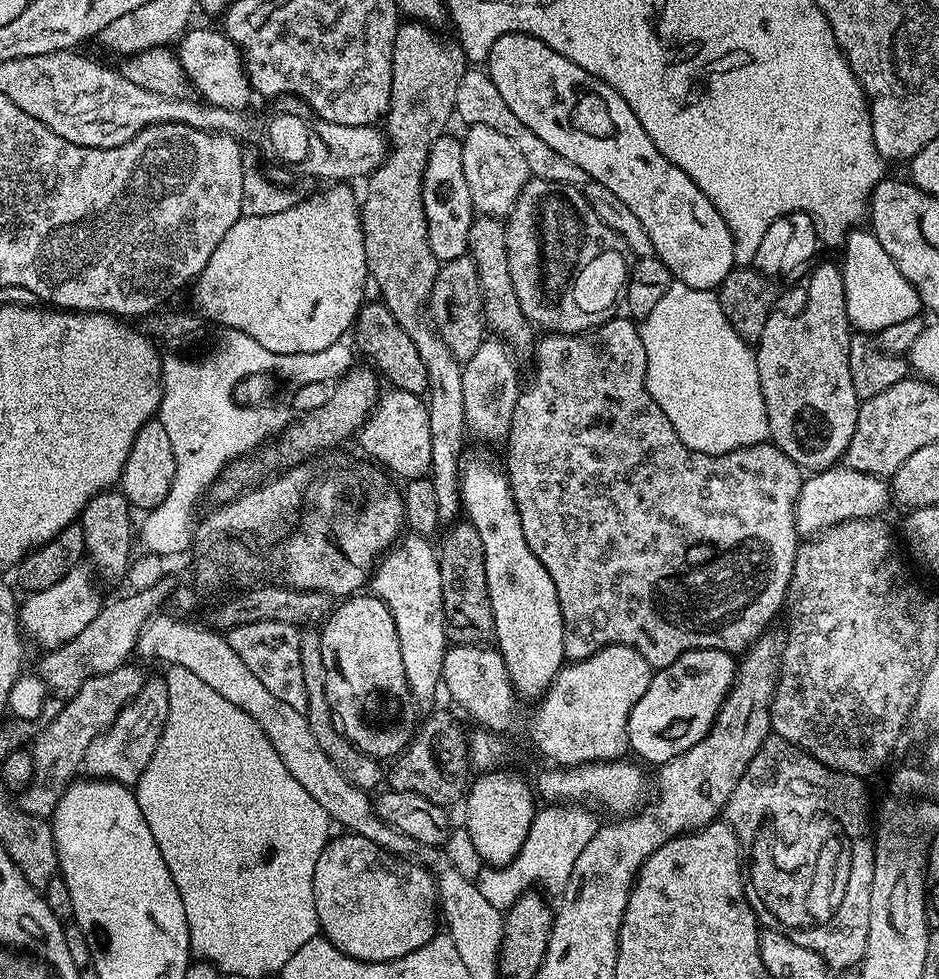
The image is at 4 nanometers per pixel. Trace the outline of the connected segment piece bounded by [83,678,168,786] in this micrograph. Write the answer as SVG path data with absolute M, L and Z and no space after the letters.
M160 680L143 681L143 687L132 700L125 704L124 708L117 713L115 720L108 725L107 729L96 735L90 742L90 746L84 755L83 767L89 768L89 773L95 777L109 778L117 784L135 785L139 780L142 770L150 762L150 758L156 749L157 737L144 736L152 727L163 722L168 716L168 681Z

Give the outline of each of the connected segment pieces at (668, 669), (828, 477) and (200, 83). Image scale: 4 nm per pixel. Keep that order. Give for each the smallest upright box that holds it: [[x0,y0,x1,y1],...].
[[628,648,738,766],[796,464,892,534],[178,28,252,111]]

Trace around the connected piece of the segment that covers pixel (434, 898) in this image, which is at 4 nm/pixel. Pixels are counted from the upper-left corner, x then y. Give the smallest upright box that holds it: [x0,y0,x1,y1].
[314,834,438,962]

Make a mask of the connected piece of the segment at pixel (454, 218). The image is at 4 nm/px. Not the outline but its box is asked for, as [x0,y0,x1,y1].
[424,134,474,261]

